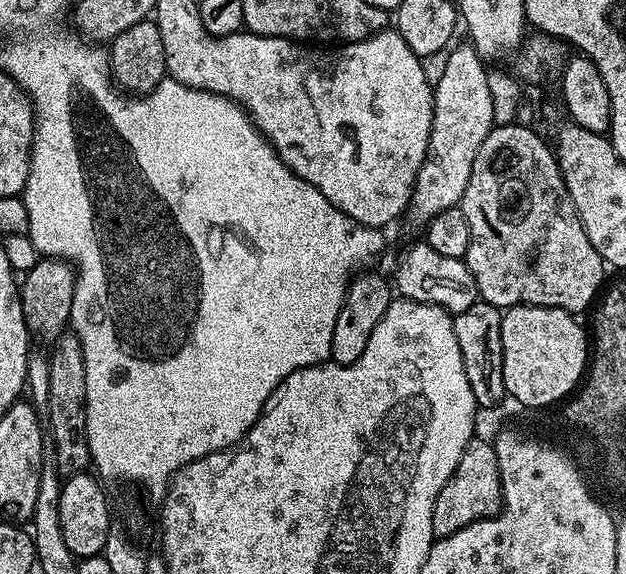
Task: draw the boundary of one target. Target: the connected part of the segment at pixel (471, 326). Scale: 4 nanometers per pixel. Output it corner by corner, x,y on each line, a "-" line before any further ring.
484,302
467,306
467,310
453,316
455,338
459,342
459,354
463,354
463,370
467,370
467,382
471,382
471,394
475,394
478,409
497,408
507,400
503,382
503,326
502,309

